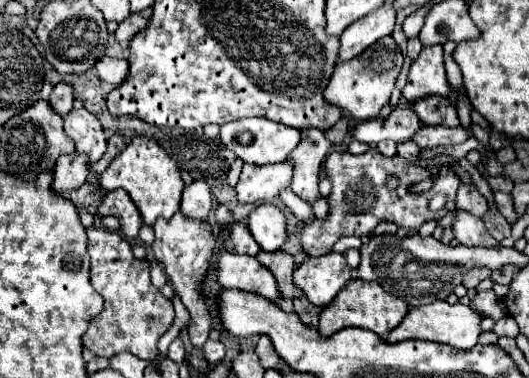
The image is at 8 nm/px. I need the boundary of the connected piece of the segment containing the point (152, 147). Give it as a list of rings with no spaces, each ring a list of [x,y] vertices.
[[[135,135],[131,139],[131,143],[109,163],[109,167],[101,173],[99,183],[105,191],[123,187],[129,193],[129,197],[133,199],[133,203],[137,205],[137,209],[147,225],[153,225],[157,217],[171,219],[171,215],[175,215],[175,211],[179,211],[181,191],[185,187],[181,173],[177,169],[177,163],[167,155],[167,151],[163,147],[159,147],[157,141],[141,137],[141,135]]]

